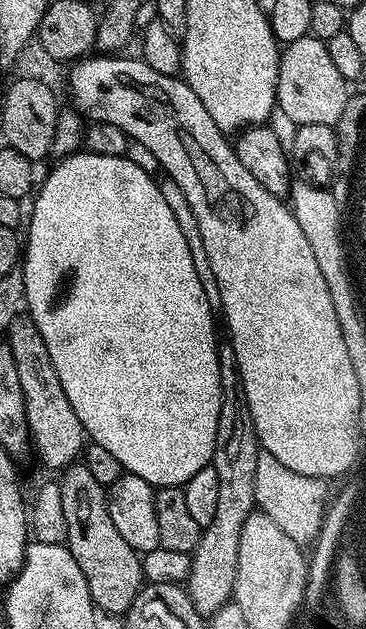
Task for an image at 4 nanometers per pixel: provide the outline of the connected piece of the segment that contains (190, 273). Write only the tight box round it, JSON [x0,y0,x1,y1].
[21,150,222,488]

